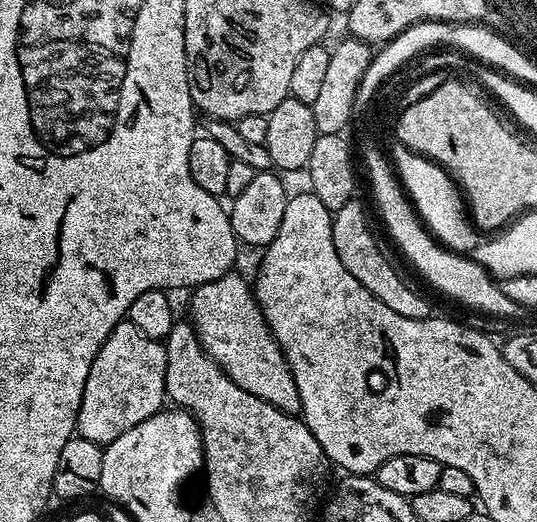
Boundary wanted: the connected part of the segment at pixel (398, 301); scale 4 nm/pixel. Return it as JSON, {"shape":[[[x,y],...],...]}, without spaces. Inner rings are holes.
{"shape":[[[353,197],[342,209],[334,212],[332,217],[332,232],[334,233],[334,249],[338,249],[338,257],[342,257],[342,265],[382,301],[382,305],[390,305],[394,313],[402,313],[402,317],[427,319],[433,314],[432,307],[392,268],[392,263],[380,252],[372,231],[368,228],[368,219],[364,216],[364,207],[359,198]]]}

